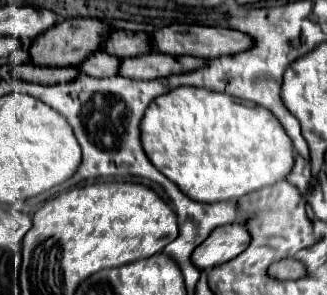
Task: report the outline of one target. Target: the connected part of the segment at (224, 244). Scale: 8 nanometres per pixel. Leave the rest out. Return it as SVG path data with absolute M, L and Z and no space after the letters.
M239 223L221 225L211 231L211 235L195 247L191 261L199 269L211 269L217 265L223 265L237 257L247 245L249 245L249 233Z

